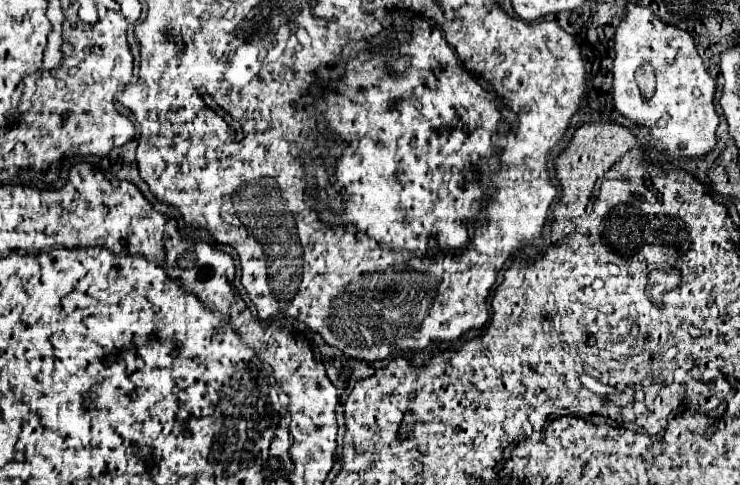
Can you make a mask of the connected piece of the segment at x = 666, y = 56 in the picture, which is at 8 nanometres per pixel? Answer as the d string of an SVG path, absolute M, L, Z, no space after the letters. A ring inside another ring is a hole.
M630 2L626 6L626 16L624 20L618 24L615 30L615 44L613 47L613 101L618 112L622 112L626 118L648 126L652 140L656 142L658 150L662 152L670 152L672 156L702 156L706 152L710 152L716 144L716 126L718 126L718 114L714 108L714 90L716 90L716 82L714 78L708 74L708 70L704 68L704 60L700 58L694 38L682 30L680 26L662 22L652 8L648 6L640 6ZM644 62L652 62L654 72L656 72L656 92L650 100L644 100L644 96L640 94L640 88L634 80L634 70Z

